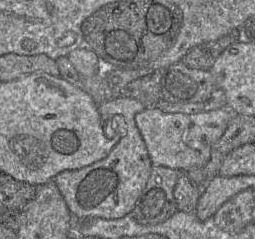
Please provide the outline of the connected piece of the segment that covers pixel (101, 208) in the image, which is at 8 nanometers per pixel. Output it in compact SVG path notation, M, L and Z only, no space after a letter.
M127 97L111 98L98 105L104 134L108 119L113 126L114 122L119 125L122 118L125 121L125 134L119 139L106 158L78 170L63 171L54 178L53 181L57 185L74 218L119 219L131 213L135 207L138 198L148 182L153 166L145 142L135 123L135 115L144 109L144 105L139 101Z

